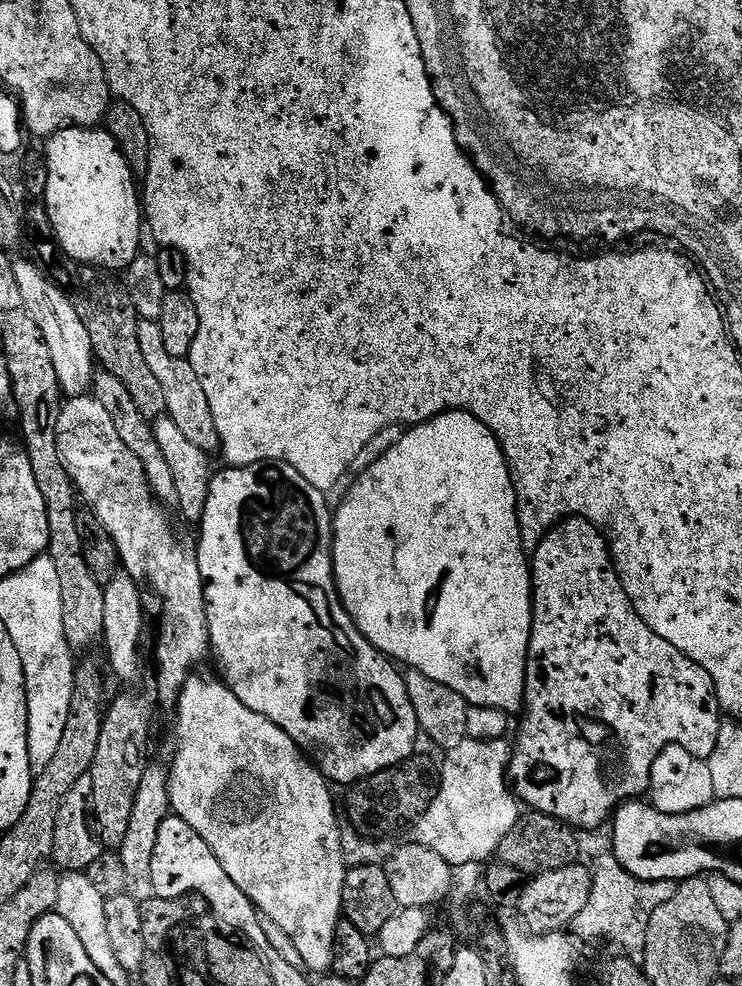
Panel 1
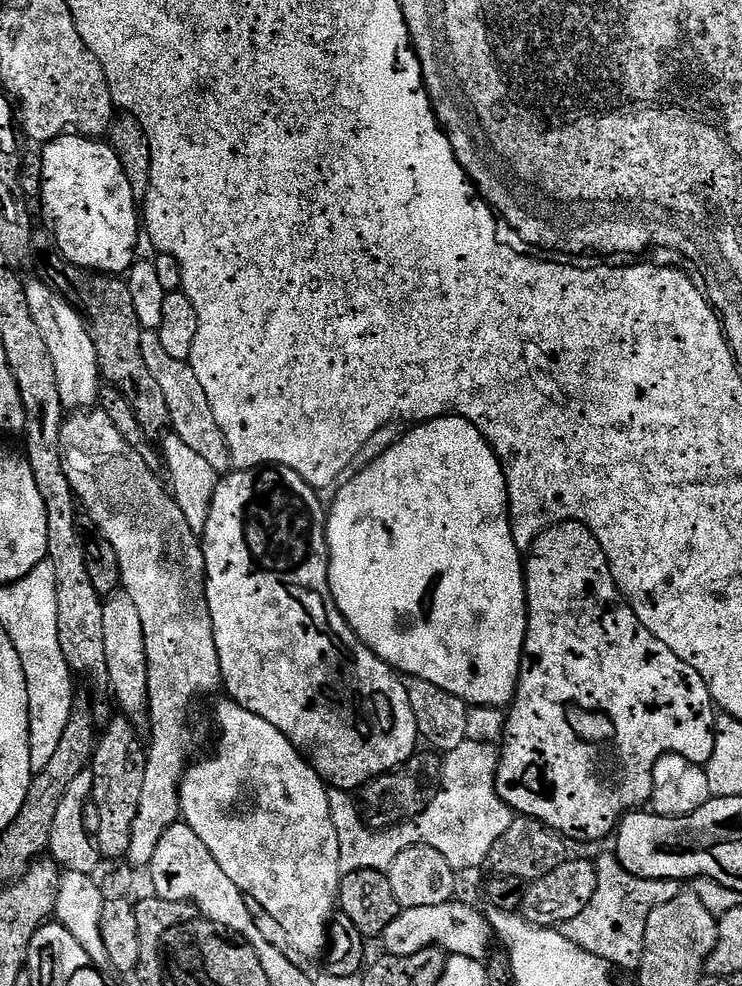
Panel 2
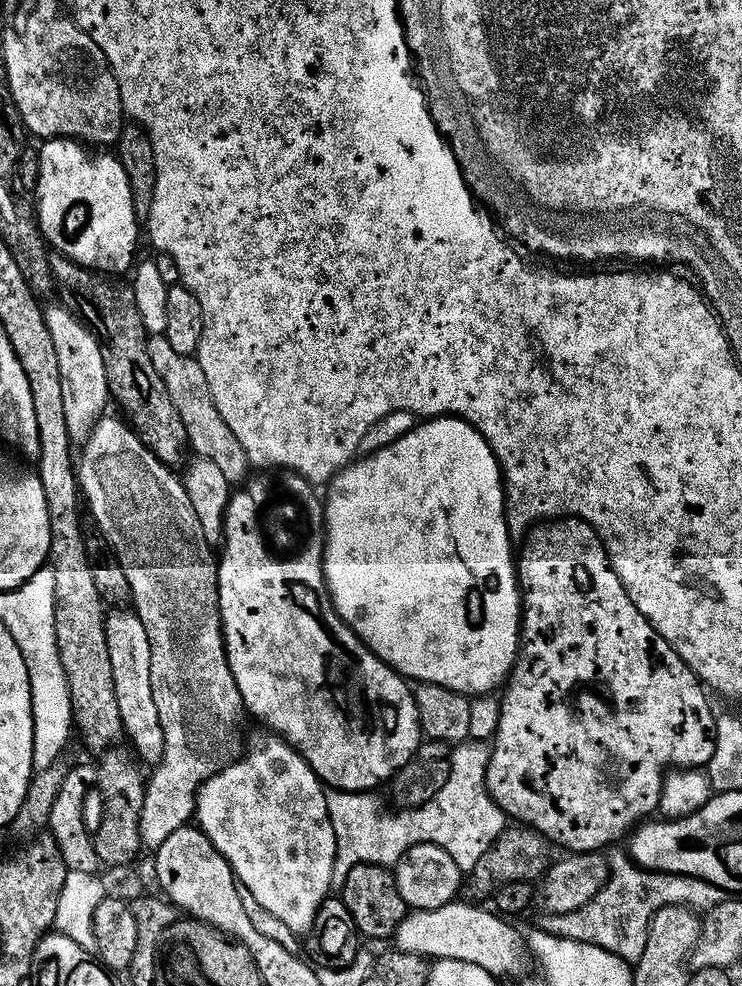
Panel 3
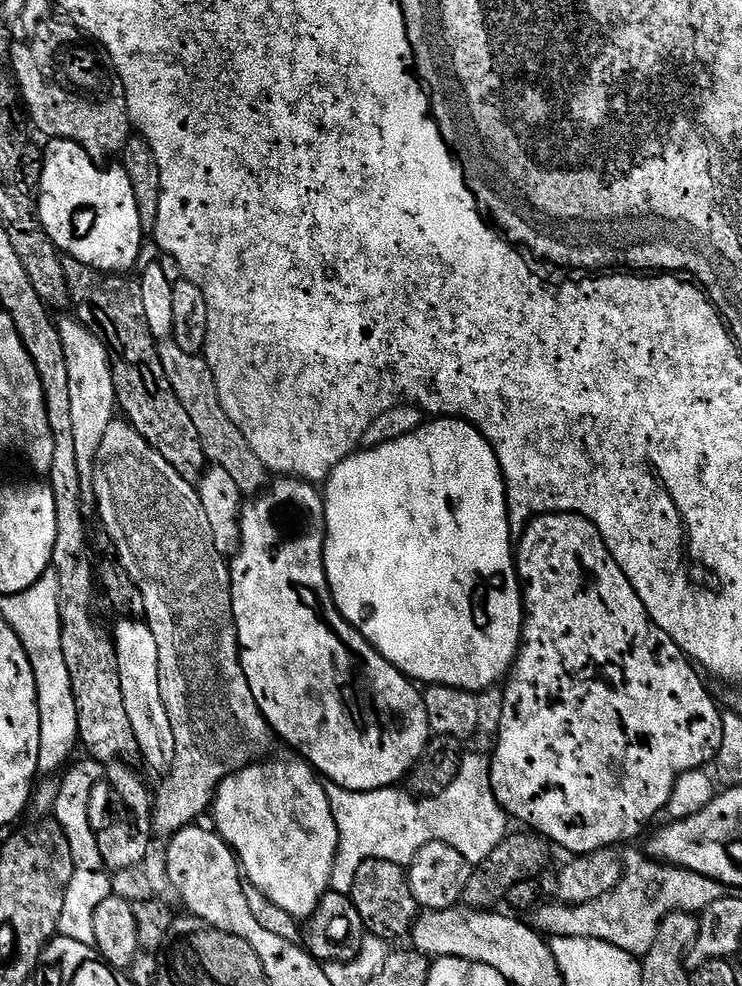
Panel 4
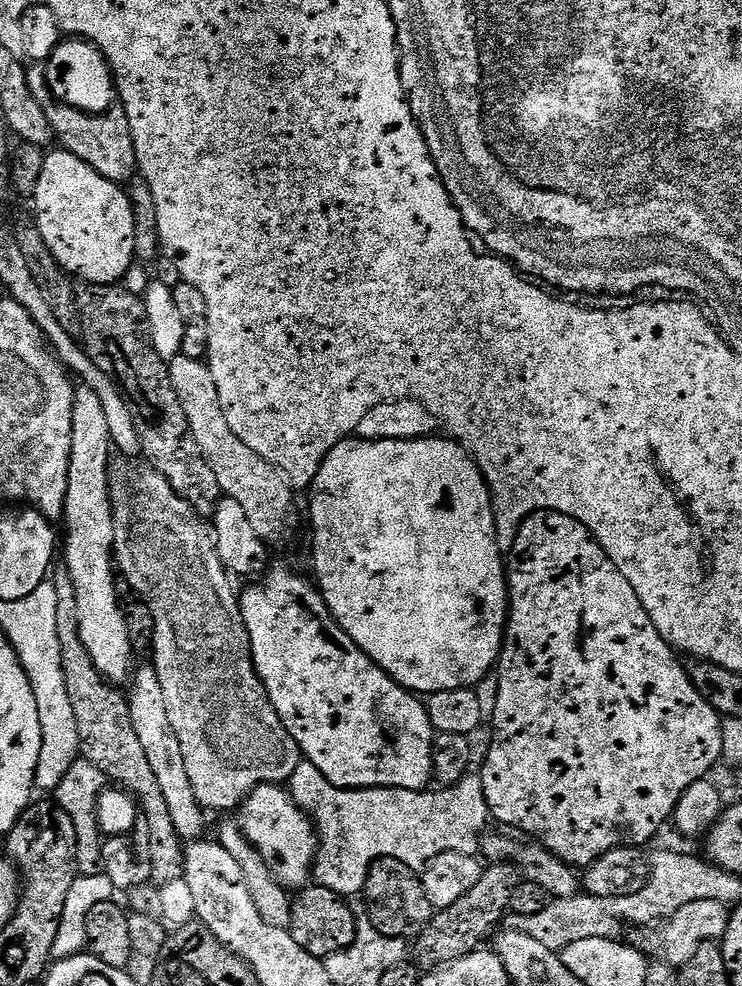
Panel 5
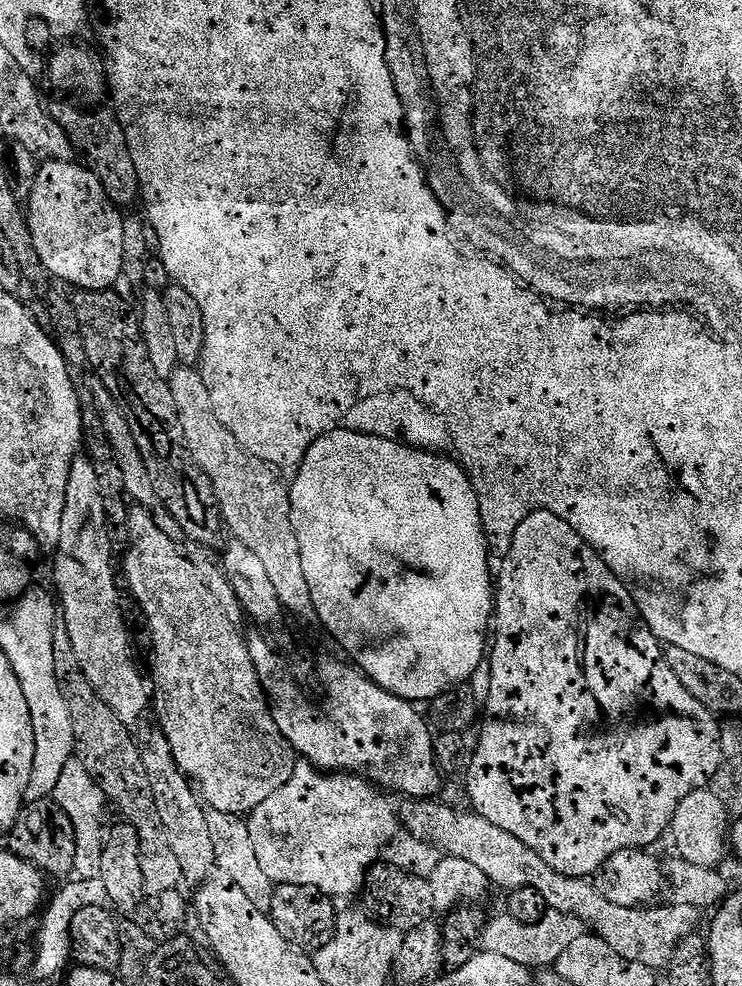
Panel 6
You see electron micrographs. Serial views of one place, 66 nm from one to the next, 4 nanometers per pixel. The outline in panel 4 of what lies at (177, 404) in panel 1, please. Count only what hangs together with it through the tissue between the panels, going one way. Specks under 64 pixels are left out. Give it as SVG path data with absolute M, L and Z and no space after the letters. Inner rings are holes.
M164 342L159 345L160 361L166 370L166 378L174 390L174 394L180 397L184 403L186 414L194 422L196 437L200 440L200 448L204 451L205 457L215 467L226 470L230 474L230 456L232 456L232 440L236 440L240 433L238 426L224 413L224 407L220 401L214 398L214 385L212 383L212 371L207 359L194 358L186 354L175 342Z

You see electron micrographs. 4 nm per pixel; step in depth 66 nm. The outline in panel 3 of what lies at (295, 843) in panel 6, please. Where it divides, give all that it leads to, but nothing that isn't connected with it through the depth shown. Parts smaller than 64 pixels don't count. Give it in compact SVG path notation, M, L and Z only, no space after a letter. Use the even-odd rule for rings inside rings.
M329 791L328 813L336 831L337 885L344 885L354 866L359 864L395 866L412 849L412 815L407 810L387 812L376 794Z

